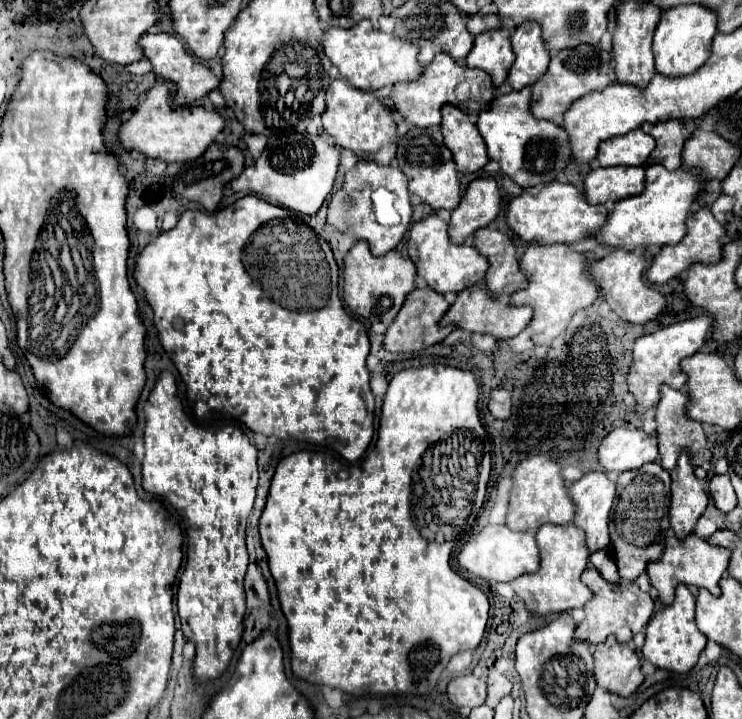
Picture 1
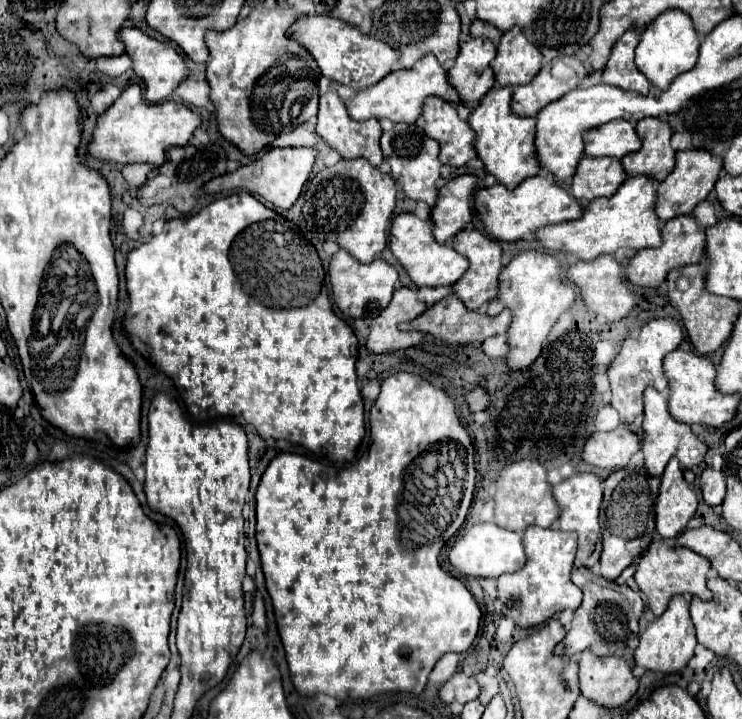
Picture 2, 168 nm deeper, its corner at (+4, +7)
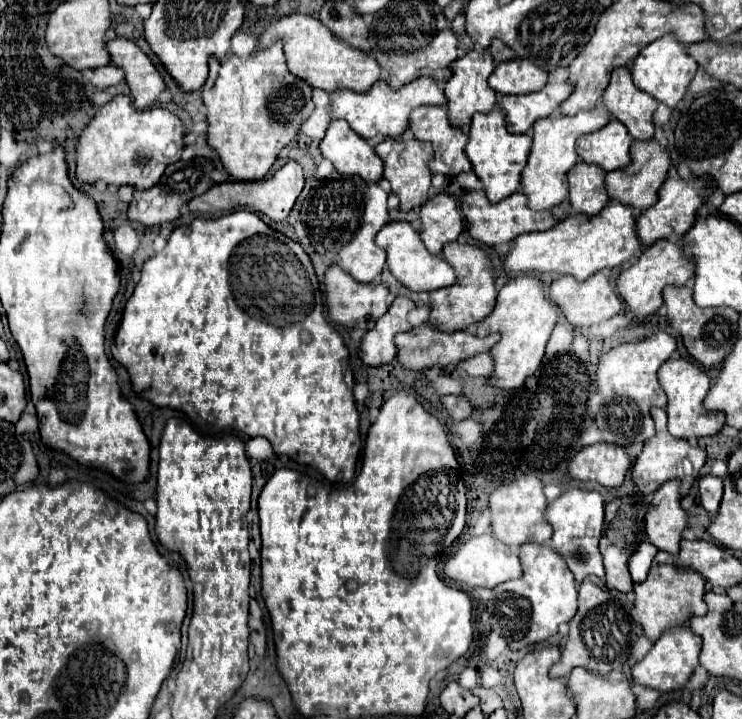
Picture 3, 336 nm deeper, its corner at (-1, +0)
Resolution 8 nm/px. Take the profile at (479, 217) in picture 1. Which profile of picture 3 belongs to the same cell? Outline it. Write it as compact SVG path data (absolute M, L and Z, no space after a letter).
M449 195L431 197L419 211L421 241L429 253L439 255L445 243L451 243L463 231L463 217L457 201Z

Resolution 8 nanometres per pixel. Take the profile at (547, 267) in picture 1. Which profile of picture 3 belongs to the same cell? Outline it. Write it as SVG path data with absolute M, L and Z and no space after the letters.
M519 275L509 281L497 295L495 309L489 317L477 323L477 337L487 337L489 333L501 333L499 343L489 351L495 363L495 369L489 377L489 383L499 389L515 389L523 385L523 381L533 375L545 355L547 339L557 323L559 309L545 299L541 281L529 275Z

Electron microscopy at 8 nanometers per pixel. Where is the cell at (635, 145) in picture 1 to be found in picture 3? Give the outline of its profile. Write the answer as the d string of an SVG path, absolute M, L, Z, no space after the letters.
M611 119L603 129L577 139L577 155L585 163L615 171L629 165L631 141L627 127L621 121Z

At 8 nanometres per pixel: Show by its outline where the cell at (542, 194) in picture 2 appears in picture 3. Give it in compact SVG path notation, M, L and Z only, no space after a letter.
M465 191L461 197L461 211L463 217L467 221L467 231L469 235L479 241L485 243L489 247L499 245L499 243L509 243L515 237L523 235L523 233L531 233L531 231L545 231L551 229L557 221L553 219L551 211L533 211L527 207L527 197L523 193L513 193L507 199L499 201L499 203L491 203L483 191Z

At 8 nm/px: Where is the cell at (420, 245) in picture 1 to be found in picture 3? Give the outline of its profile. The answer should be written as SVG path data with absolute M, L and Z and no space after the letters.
M389 221L377 233L375 241L387 253L387 269L407 289L411 289L411 291L435 291L435 289L449 287L455 283L453 269L445 263L445 259L441 255L431 255L425 249L419 233L407 221Z

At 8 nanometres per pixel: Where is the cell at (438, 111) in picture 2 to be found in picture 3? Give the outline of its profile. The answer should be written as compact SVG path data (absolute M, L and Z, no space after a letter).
M417 107L409 117L409 129L415 139L433 145L433 159L429 169L443 175L459 175L471 171L471 161L465 155L467 135L449 125L443 107Z

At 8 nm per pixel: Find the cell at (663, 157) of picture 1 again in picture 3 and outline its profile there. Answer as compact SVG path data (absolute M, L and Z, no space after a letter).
M655 139L651 141L633 141L631 145L631 163L623 169L609 171L605 175L605 189L609 189L609 201L621 201L635 211L645 211L657 203L657 191L665 181L667 169L671 165L669 153L661 151Z

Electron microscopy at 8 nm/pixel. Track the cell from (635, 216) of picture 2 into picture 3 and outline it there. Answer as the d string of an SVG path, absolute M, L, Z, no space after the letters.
M613 201L593 217L573 213L567 219L559 221L549 231L533 231L515 237L503 261L503 271L507 275L557 273L557 275L571 275L577 281L585 281L587 277L591 277L601 269L619 267L641 249L643 247L635 233L633 209Z

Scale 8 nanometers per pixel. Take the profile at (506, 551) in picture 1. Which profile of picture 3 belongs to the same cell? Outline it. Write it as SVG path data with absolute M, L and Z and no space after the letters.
M491 533L469 539L465 545L459 547L459 551L445 565L445 575L449 579L467 583L471 587L489 587L489 589L493 589L499 583L505 583L509 579L517 579L517 577L521 577L521 573L523 571L521 571L519 557L511 551L511 547L497 541Z

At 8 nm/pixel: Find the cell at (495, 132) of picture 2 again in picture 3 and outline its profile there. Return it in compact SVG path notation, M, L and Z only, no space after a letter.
M495 107L491 113L473 115L469 143L465 147L465 153L473 165L473 173L483 183L483 189L485 189L485 195L489 195L489 201L497 203L519 189L521 171L527 165L529 149L531 149L531 137L509 133L505 129L505 115L499 107Z

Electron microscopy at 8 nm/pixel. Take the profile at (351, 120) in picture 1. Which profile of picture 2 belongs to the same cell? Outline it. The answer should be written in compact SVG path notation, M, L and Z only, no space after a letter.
M330 88L326 94L320 96L320 110L318 110L318 124L316 124L316 132L332 146L336 148L342 158L366 158L372 166L380 166L382 164L382 150L380 150L380 136L382 136L382 128L380 128L380 120L372 118L366 122L358 122L354 118L350 118L344 100L338 96L336 88Z

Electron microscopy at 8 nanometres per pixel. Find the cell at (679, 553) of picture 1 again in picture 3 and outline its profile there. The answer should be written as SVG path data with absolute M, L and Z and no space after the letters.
M653 563L649 575L643 583L633 585L635 601L631 617L637 625L643 627L643 633L649 641L657 641L667 627L685 625L693 615L705 615L707 605L703 601L705 595L705 581L699 573L689 569L679 569L671 565L657 565Z

